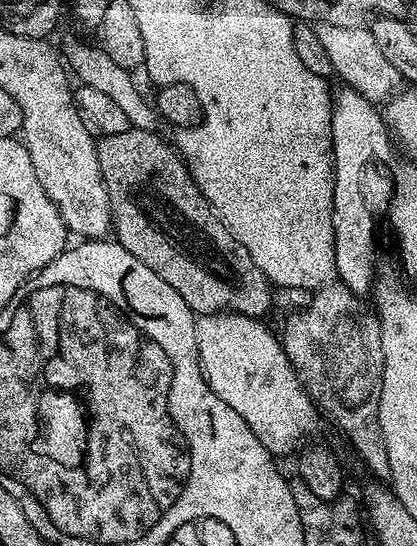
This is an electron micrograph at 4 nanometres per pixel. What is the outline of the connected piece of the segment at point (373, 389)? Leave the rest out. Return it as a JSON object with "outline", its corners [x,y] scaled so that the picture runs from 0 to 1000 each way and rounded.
{"outline":[[[789,518],[748,537],[743,557],[698,575],[703,581],[681,595],[676,623],[705,679],[719,689],[729,714],[748,725],[760,749],[825,791],[830,806],[844,808],[847,826],[863,835],[866,848],[902,872],[902,877],[921,877],[933,872],[935,841],[926,833],[926,811],[916,804],[906,775],[906,738],[921,692],[916,614],[909,586],[890,571],[882,575],[863,551],[871,549],[825,522]]]}

